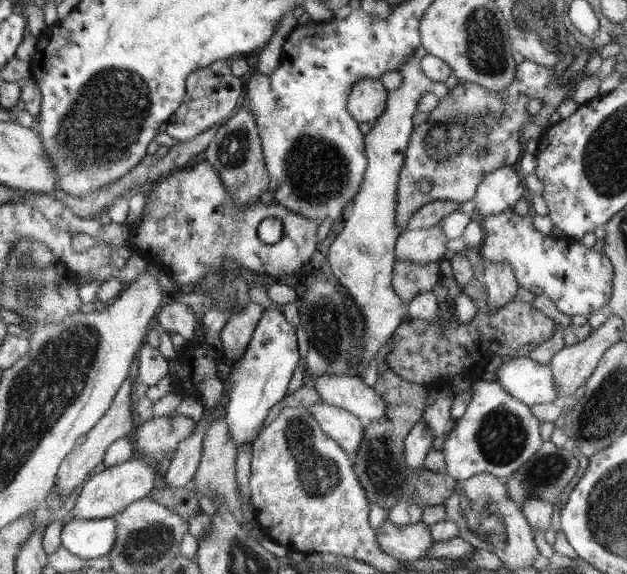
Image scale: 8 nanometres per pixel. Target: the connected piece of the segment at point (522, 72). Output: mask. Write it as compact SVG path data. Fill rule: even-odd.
M525 59L523 62L516 64L516 73L510 85L502 91L490 93L482 86L476 85L474 82L467 82L459 79L458 84L450 90L446 97L441 97L430 114L426 126L415 126L410 136L407 152L405 152L405 160L399 178L399 190L397 190L397 227L403 233L407 229L409 219L413 217L413 213L423 205L431 203L435 200L449 200L453 203L465 203L475 198L477 188L483 178L489 172L512 166L522 155L520 146L521 129L527 126L530 122L539 126L547 127L553 111L557 109L562 101L565 101L567 92L581 76L579 73L566 86L561 86L558 83L560 77L555 73L554 68L538 65ZM532 98L541 100L542 108L539 113L531 115L527 113L527 103ZM423 180L432 182L433 188L429 193L420 192L419 184Z

